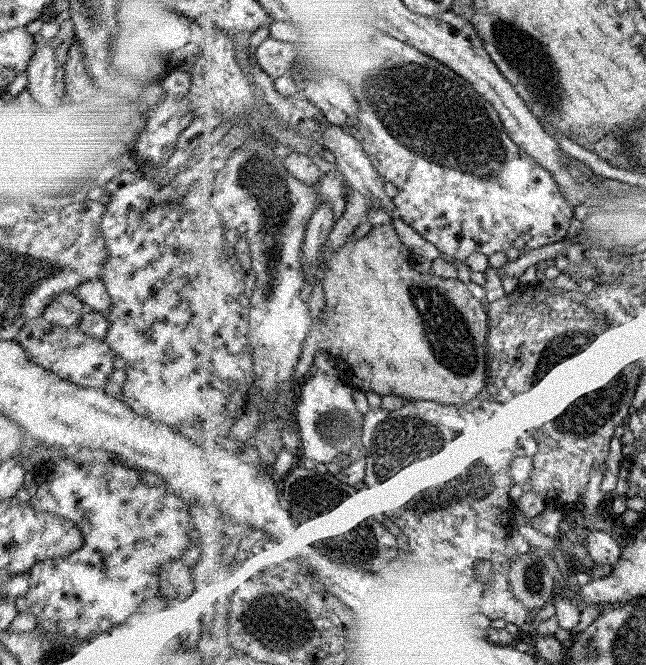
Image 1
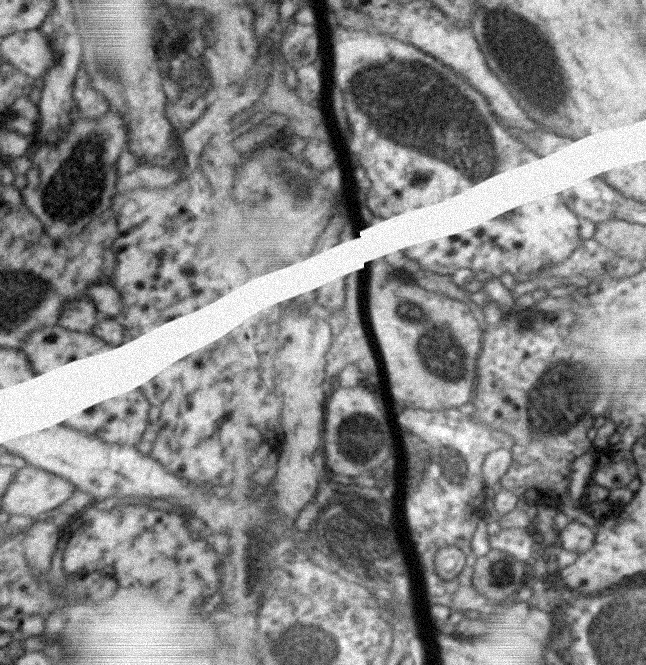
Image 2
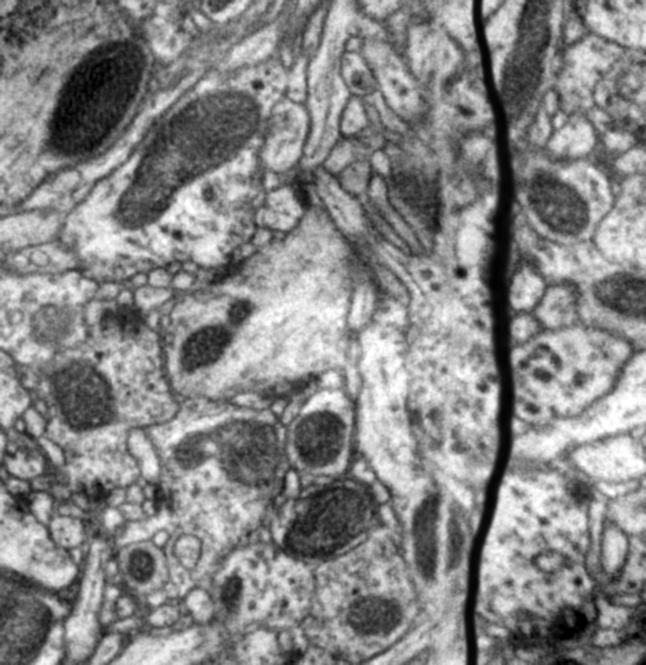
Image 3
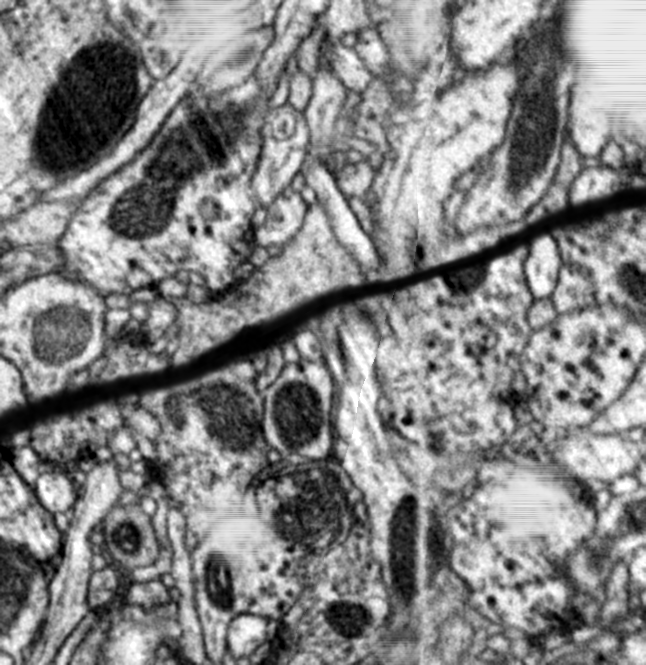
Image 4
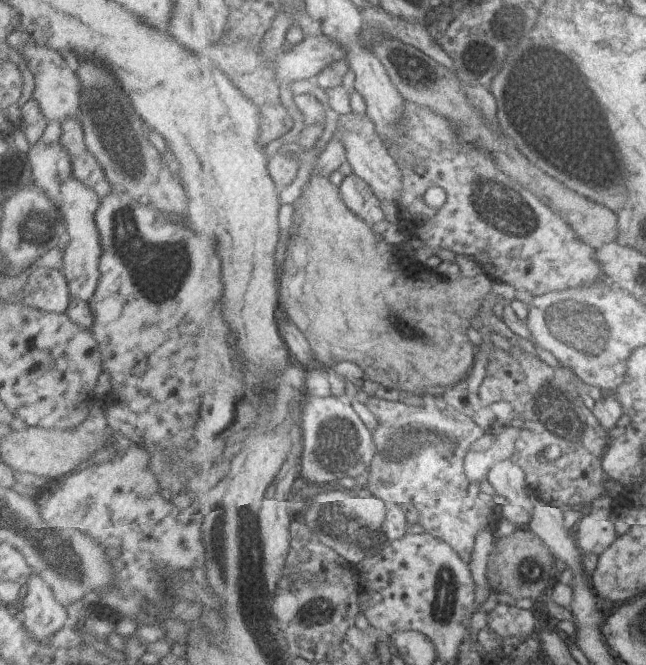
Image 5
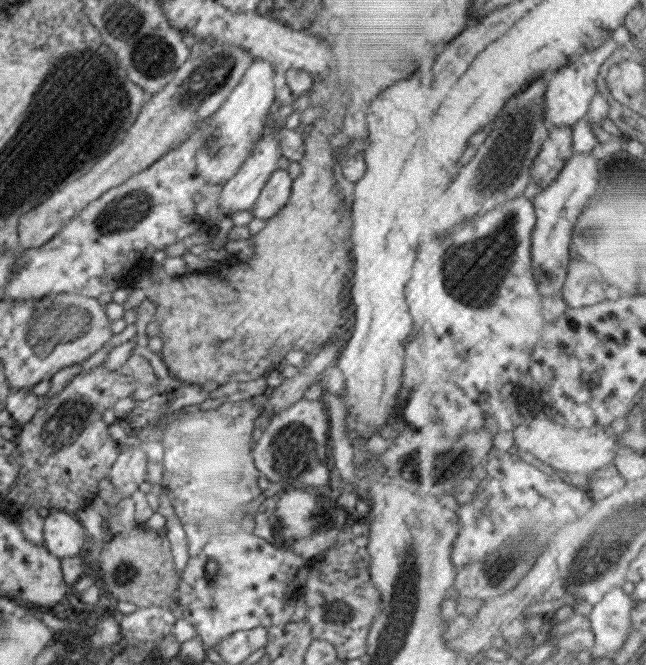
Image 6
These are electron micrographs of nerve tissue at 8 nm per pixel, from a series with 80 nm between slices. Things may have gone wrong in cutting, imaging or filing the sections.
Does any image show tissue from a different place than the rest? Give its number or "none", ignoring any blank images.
none

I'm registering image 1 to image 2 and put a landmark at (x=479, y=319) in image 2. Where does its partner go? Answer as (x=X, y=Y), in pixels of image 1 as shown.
(x=484, y=305)

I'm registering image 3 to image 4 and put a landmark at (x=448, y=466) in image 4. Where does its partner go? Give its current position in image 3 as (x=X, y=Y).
(x=473, y=464)

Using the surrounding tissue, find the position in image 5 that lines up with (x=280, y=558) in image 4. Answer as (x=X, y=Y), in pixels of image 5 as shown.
(x=379, y=576)

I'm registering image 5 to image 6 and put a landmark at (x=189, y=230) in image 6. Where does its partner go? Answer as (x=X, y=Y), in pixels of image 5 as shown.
(x=443, y=230)

